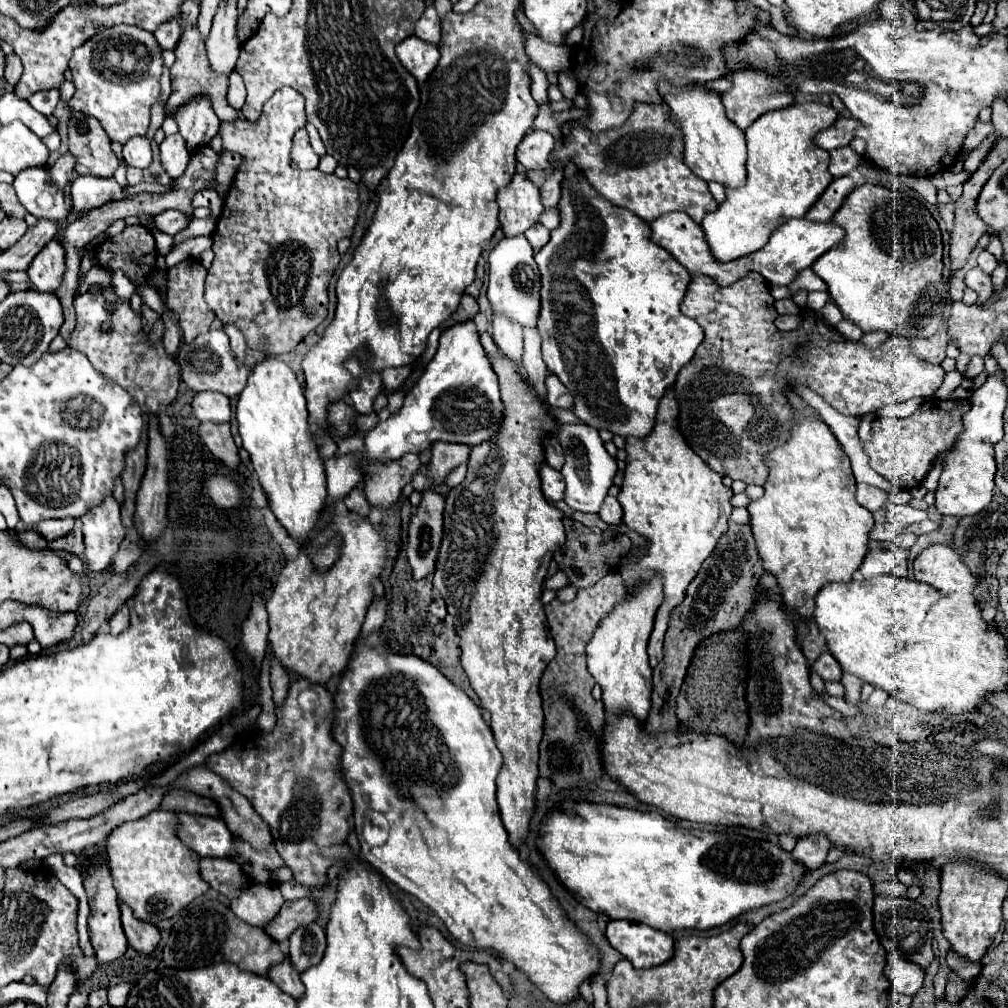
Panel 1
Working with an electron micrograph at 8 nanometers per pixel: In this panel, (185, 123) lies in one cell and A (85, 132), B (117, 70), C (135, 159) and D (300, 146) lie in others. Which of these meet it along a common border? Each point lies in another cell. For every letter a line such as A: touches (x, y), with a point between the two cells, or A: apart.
A: apart
B: apart
C: apart
D: apart

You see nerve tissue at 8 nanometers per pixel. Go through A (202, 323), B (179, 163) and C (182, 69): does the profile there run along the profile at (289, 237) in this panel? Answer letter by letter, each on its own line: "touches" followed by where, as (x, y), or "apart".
A: touches (204, 296)
B: apart
C: touches (229, 121)

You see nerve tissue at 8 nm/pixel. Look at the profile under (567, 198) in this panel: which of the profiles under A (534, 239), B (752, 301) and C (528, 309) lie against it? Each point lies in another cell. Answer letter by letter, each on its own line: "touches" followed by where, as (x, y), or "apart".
A: touches (546, 242)
B: touches (696, 323)
C: touches (540, 288)

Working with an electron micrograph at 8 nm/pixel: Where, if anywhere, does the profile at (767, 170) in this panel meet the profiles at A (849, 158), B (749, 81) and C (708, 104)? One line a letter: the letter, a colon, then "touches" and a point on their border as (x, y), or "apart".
A: touches (828, 164)
B: touches (765, 113)
C: touches (745, 164)

